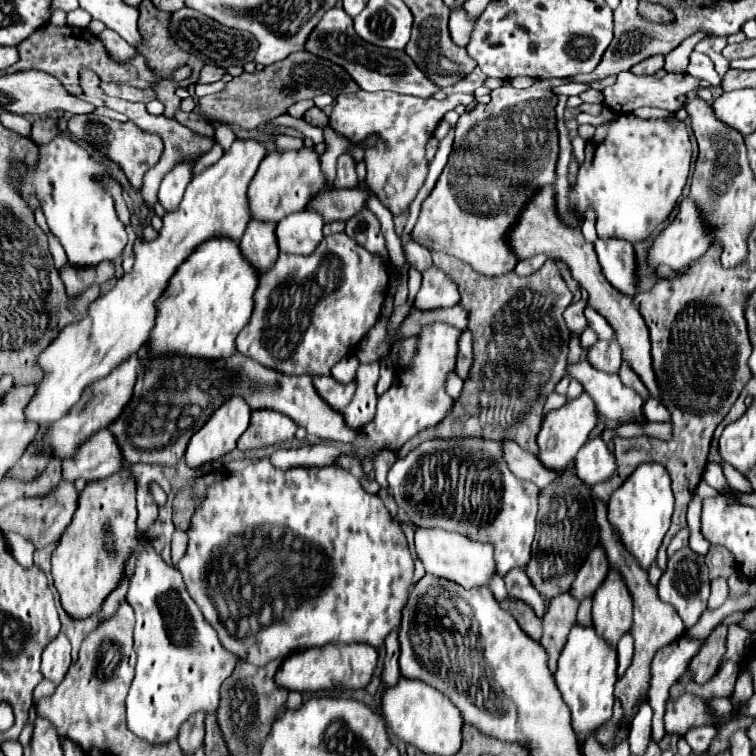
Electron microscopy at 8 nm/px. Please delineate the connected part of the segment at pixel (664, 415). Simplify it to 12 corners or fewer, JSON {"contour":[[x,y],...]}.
{"contour":[[659,398],[643,404],[645,422],[667,422],[669,412]]}

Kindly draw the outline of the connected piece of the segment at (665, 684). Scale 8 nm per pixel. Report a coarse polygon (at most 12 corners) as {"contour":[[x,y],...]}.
{"contour":[[681,636],[651,664],[653,740],[665,736],[669,688],[685,674],[705,639]]}

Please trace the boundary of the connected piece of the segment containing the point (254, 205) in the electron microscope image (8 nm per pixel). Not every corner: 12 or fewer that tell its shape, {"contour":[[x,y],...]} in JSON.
{"contour":[[315,148],[275,150],[249,186],[253,218],[279,222],[325,188]]}

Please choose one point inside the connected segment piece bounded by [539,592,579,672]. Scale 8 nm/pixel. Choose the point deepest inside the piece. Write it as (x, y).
(560, 616)

